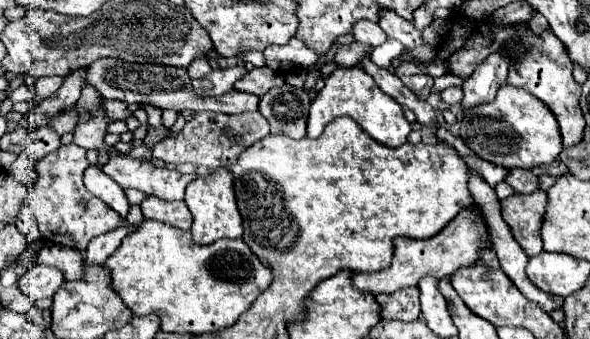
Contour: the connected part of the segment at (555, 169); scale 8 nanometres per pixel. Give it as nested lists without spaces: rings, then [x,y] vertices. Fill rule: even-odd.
[[[555,160],[555,162],[551,162],[549,166],[537,166],[537,170],[533,170],[533,174],[537,174],[537,176],[541,176],[541,174],[549,174],[549,176],[563,176],[563,174],[567,174],[569,170],[567,170],[567,166],[561,162],[561,160]]]

